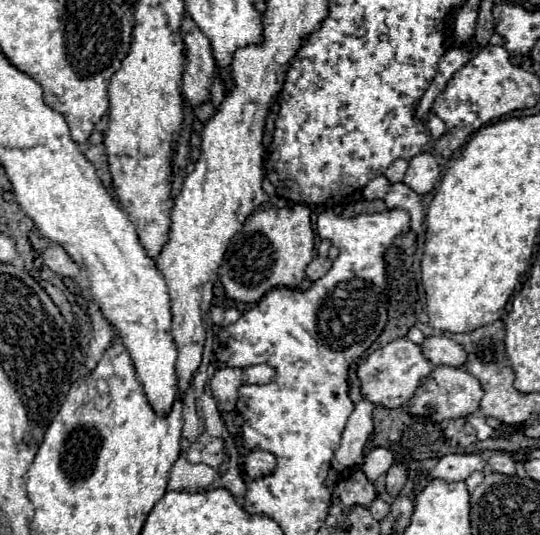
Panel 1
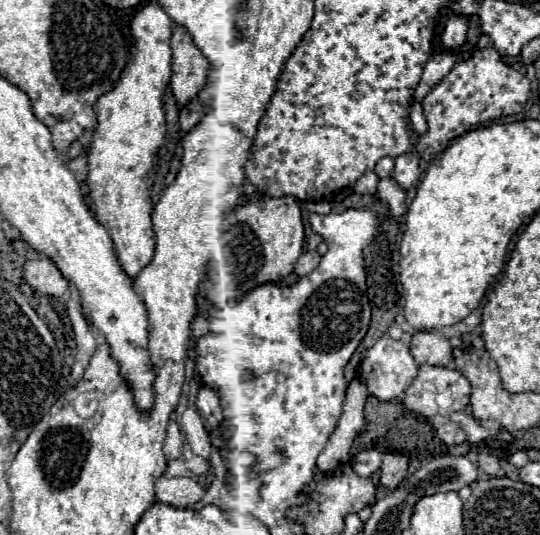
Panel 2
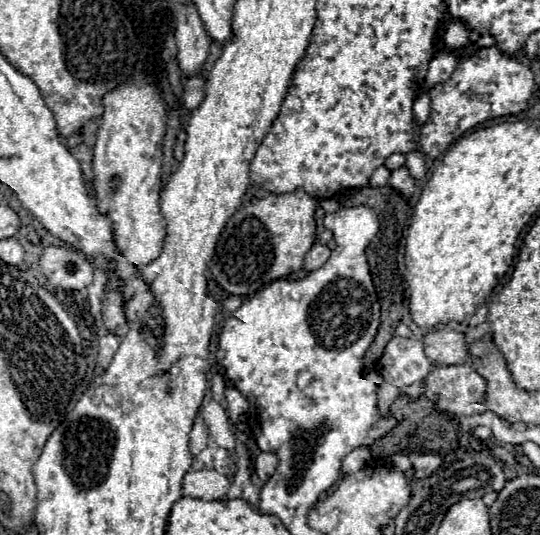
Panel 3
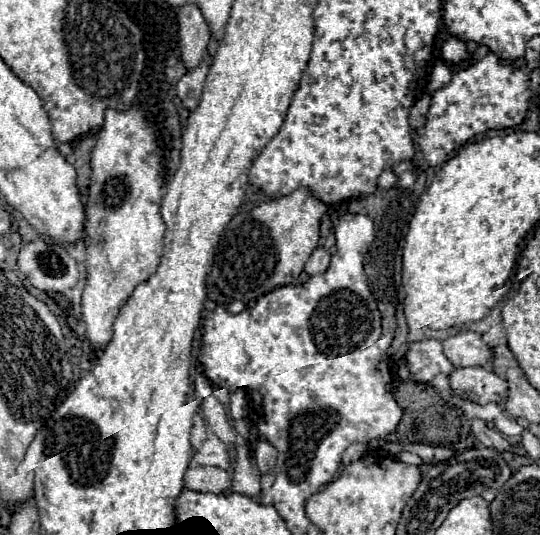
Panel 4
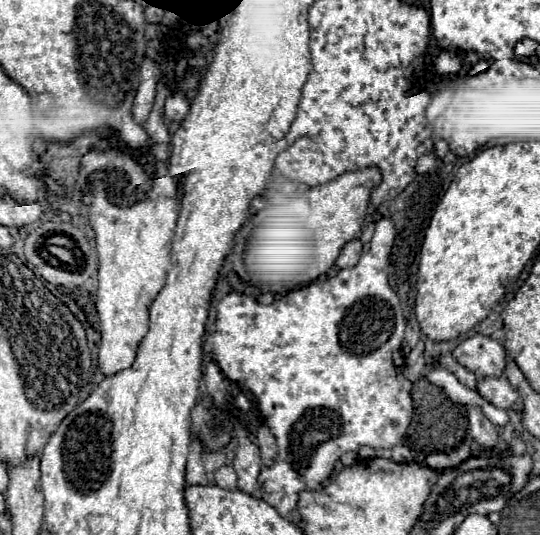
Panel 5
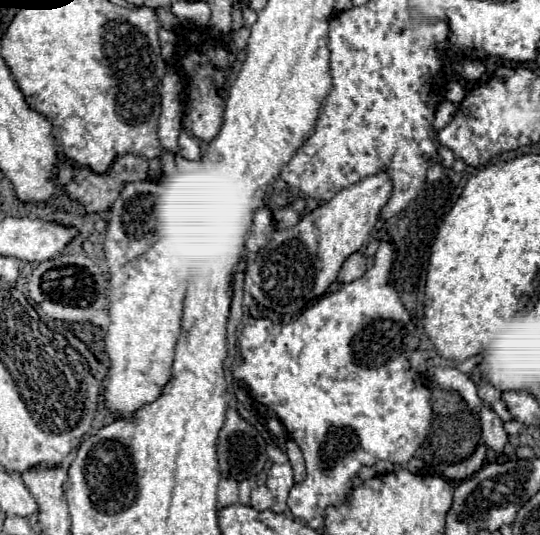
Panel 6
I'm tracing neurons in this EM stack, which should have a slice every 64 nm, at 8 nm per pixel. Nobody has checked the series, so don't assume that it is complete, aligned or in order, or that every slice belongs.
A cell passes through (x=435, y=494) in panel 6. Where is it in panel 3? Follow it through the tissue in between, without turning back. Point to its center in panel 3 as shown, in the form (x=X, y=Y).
(x=354, y=516)

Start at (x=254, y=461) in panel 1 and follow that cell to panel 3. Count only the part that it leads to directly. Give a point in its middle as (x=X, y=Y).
(x=266, y=462)

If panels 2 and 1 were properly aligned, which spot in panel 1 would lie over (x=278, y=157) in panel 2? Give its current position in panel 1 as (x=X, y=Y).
(x=293, y=161)

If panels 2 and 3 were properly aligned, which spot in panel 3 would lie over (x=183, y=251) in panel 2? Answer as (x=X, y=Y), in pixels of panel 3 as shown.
(x=191, y=237)

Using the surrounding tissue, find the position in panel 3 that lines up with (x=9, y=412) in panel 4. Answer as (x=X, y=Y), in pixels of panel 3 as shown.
(x=24, y=411)

